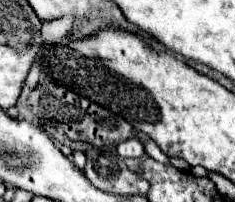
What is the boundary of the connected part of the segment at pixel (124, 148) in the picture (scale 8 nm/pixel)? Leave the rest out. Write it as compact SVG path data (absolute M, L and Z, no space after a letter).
M127 138L117 146L117 154L121 158L141 158L145 154L145 150L137 138Z

